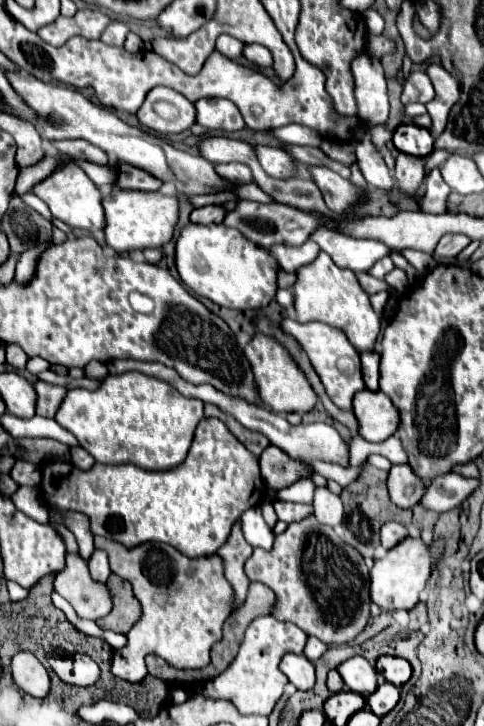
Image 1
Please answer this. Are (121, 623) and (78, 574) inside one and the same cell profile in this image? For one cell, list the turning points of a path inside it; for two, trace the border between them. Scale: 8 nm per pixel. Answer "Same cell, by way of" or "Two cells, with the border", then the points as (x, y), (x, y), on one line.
Two cells, with the border (96, 622), (99, 619), (106, 617), (111, 612), (112, 609), (112, 597), (106, 583)

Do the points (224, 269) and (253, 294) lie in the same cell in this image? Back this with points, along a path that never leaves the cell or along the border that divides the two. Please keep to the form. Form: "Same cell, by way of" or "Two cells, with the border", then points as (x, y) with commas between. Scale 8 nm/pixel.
Same cell, by way of (241, 277)

